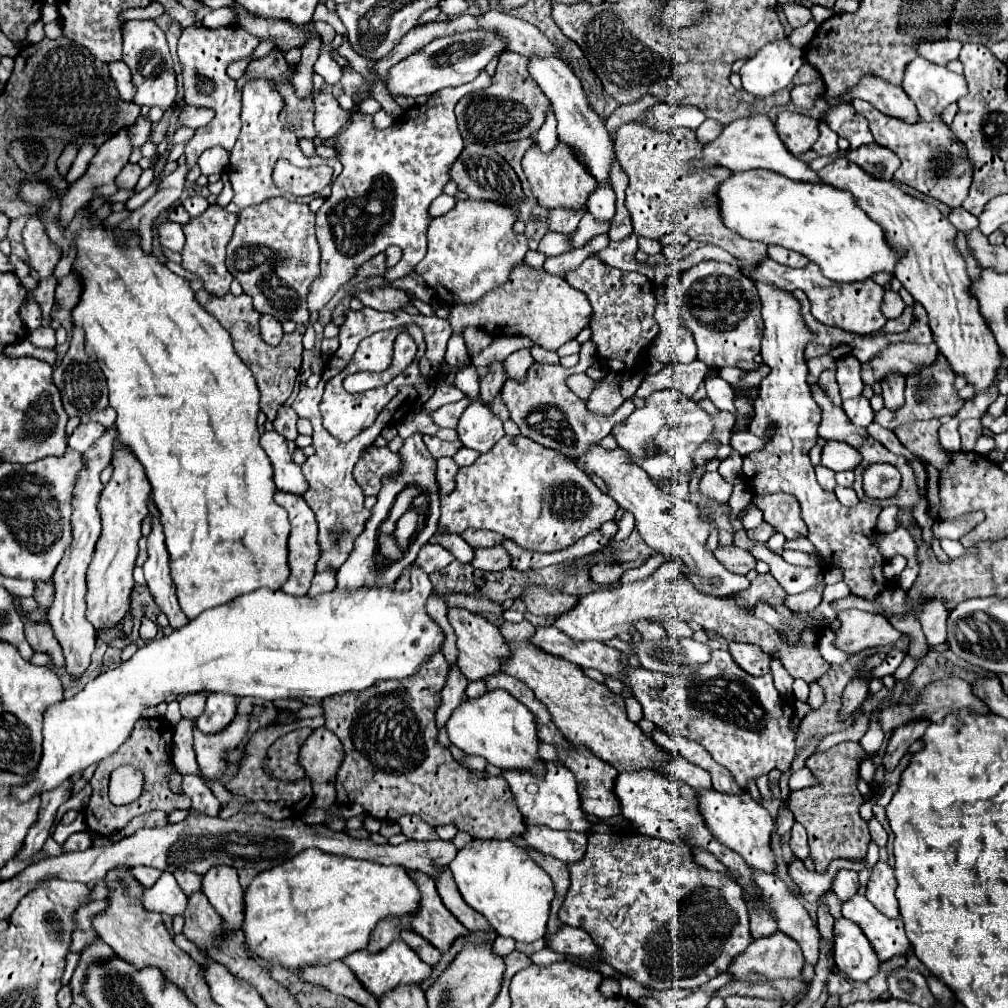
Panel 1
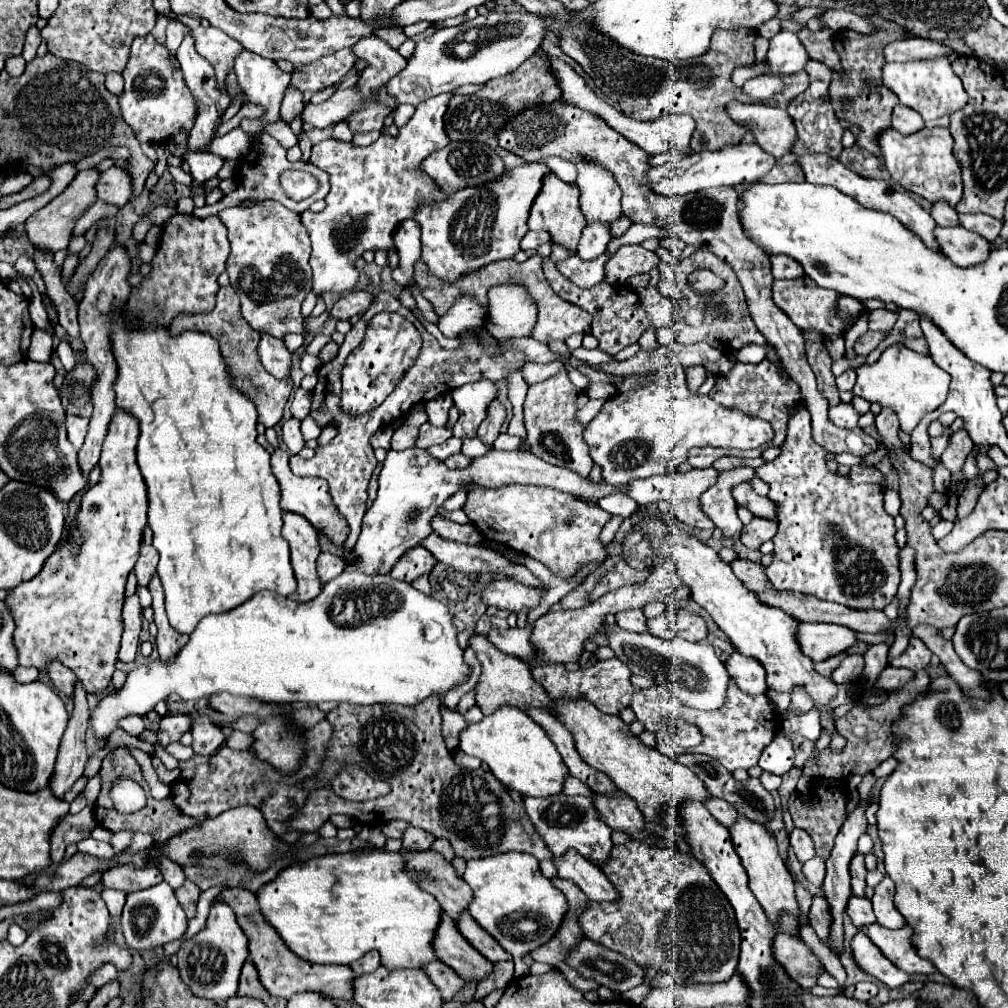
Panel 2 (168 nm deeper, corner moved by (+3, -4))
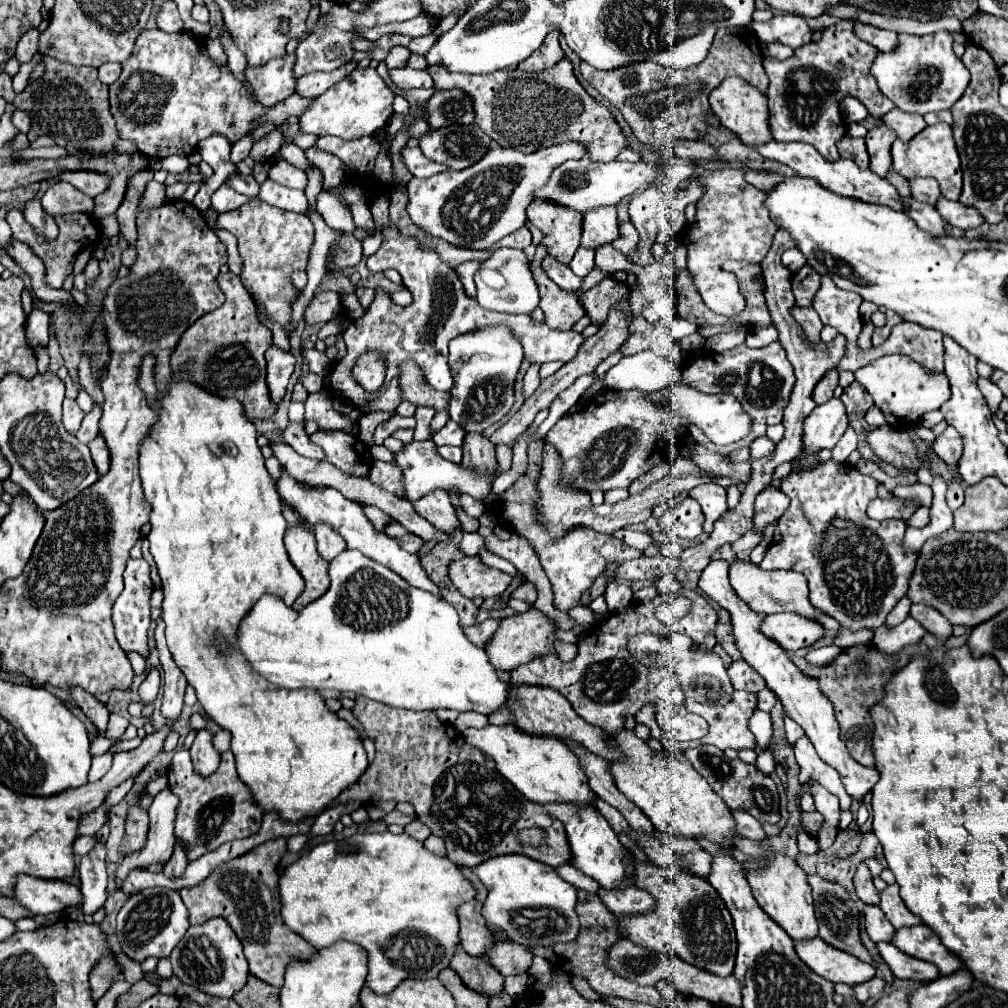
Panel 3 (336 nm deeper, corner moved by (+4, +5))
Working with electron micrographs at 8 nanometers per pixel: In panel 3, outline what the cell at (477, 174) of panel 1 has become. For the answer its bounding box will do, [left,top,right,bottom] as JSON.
[420,124,490,170]

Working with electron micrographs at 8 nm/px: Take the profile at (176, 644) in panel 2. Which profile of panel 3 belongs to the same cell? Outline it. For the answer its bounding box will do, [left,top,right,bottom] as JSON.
[154,618,186,722]

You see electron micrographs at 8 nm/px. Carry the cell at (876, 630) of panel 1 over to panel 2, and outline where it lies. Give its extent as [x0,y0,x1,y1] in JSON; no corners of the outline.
[795,623,857,661]

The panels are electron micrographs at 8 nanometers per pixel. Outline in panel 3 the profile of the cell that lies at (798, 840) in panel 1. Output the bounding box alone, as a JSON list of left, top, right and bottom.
[798,832,818,854]

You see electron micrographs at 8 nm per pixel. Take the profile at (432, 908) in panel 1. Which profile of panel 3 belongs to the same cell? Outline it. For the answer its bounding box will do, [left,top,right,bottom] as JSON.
[450,944,504,996]

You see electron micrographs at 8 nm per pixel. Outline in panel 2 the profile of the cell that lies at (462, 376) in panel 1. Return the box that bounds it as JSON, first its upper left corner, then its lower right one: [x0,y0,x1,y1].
[451,379,497,459]

